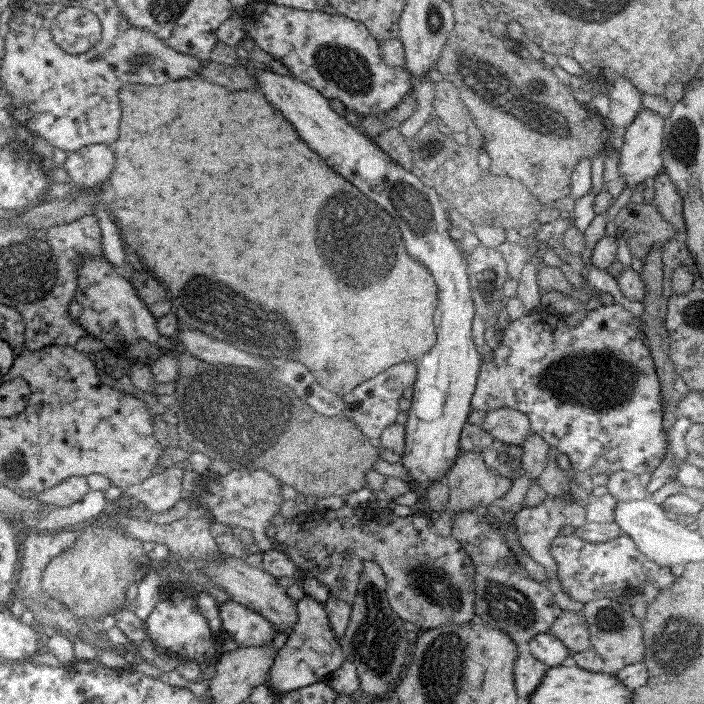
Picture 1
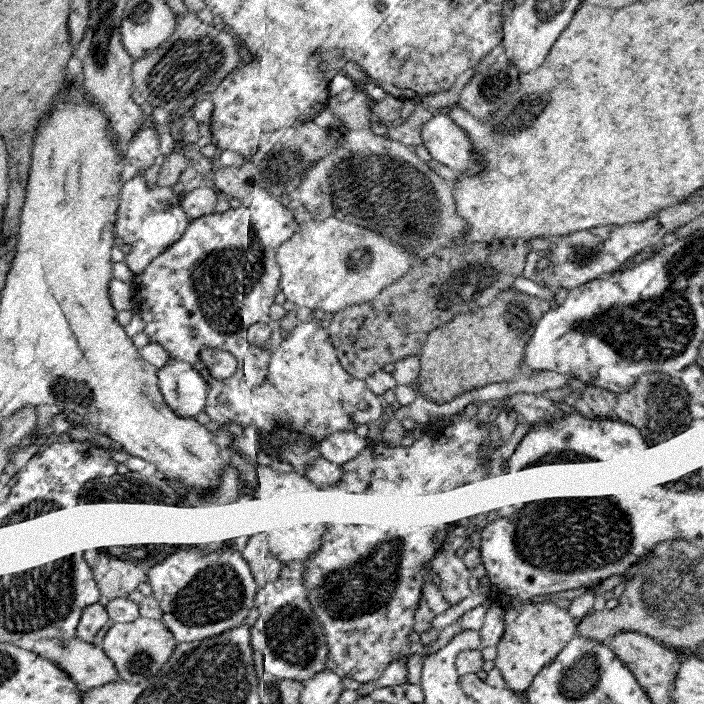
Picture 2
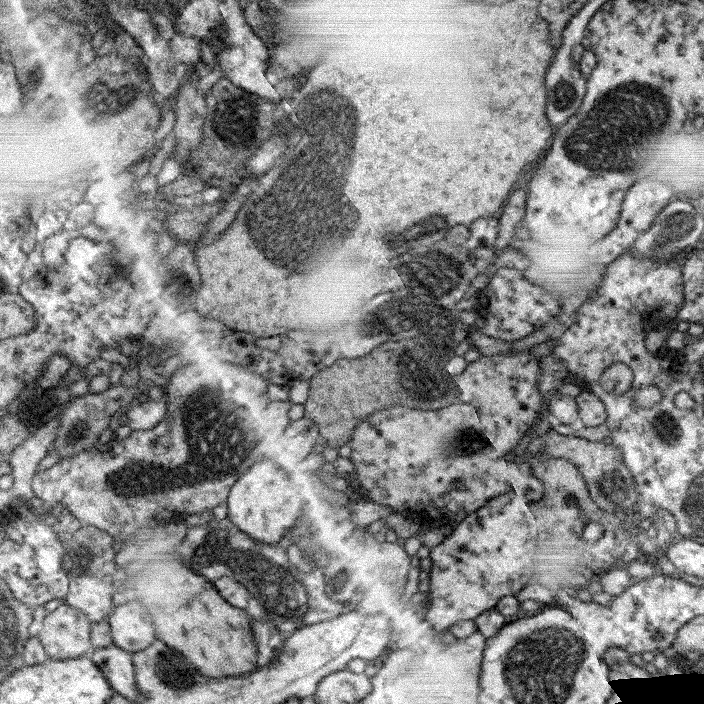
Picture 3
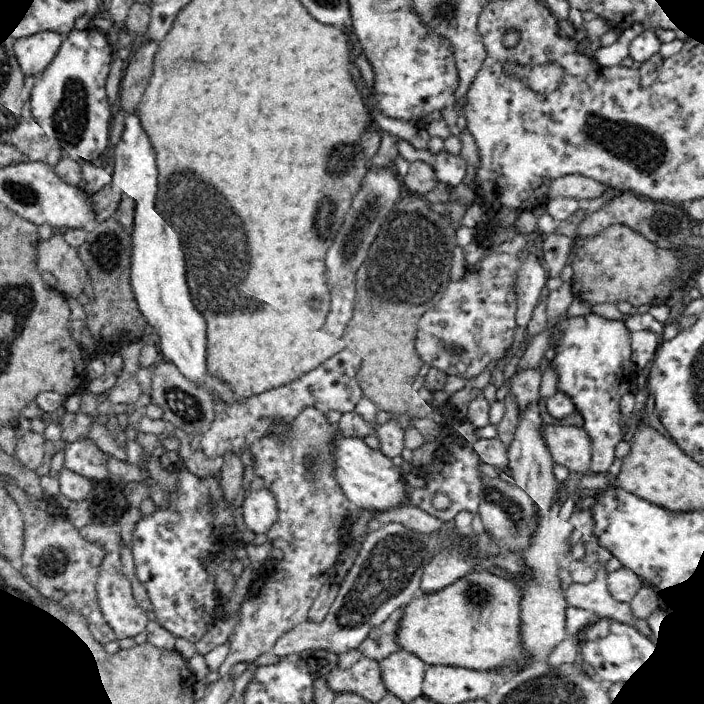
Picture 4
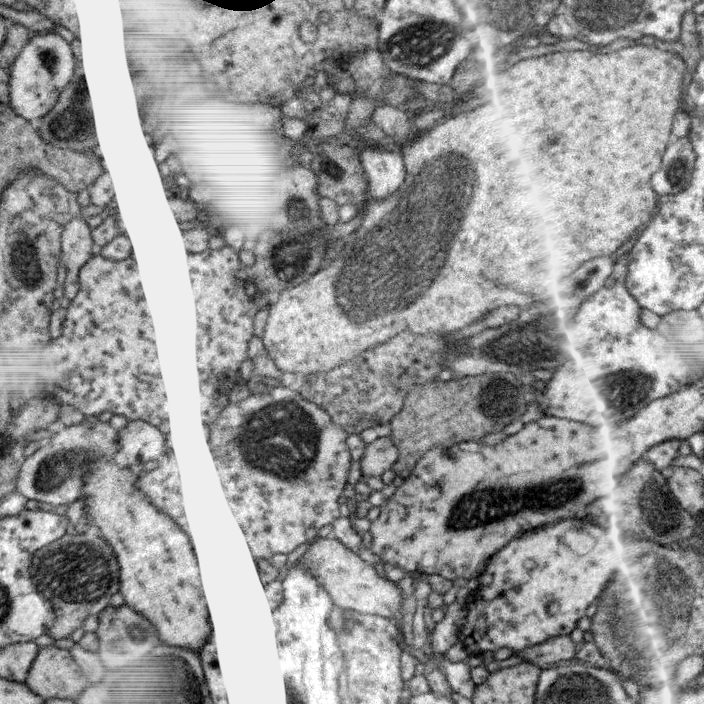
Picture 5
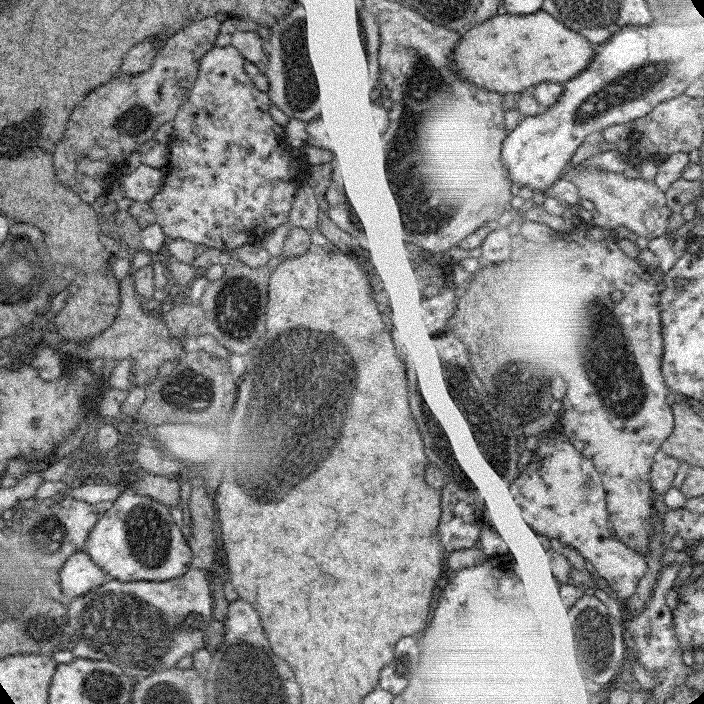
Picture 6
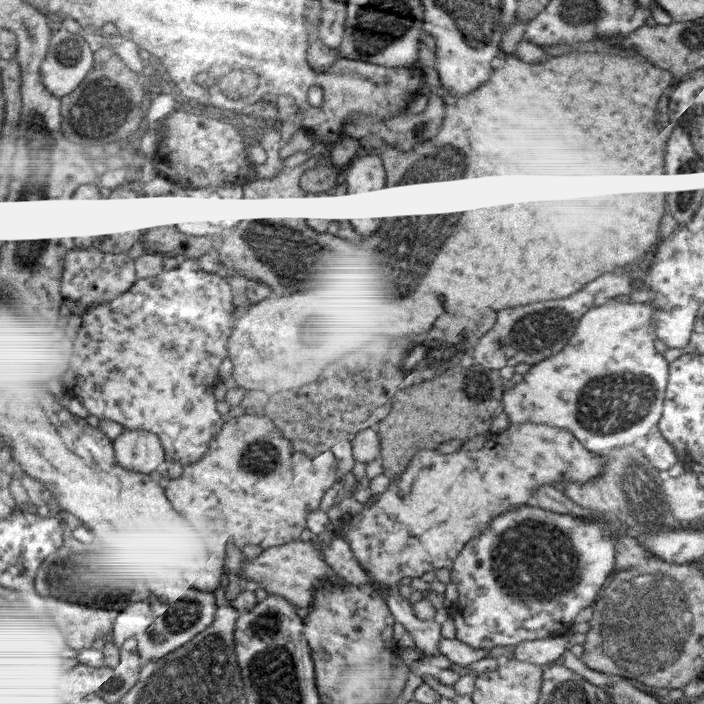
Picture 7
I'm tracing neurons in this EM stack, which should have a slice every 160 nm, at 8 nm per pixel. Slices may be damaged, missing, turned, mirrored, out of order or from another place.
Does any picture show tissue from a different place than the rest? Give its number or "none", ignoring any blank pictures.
none

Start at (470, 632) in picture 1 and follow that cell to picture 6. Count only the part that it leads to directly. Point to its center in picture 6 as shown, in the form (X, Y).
(509, 55)

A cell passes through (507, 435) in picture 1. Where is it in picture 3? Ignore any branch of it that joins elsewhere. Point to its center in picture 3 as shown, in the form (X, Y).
(145, 415)

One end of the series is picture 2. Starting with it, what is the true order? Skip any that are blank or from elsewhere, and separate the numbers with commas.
2, 7, 5, 6, 3, 4, 1

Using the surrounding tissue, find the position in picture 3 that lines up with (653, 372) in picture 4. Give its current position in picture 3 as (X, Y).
(515, 623)

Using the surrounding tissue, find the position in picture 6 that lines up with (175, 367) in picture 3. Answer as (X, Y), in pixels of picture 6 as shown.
(316, 191)

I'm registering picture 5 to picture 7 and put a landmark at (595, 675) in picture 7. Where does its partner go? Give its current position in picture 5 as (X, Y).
(600, 672)

